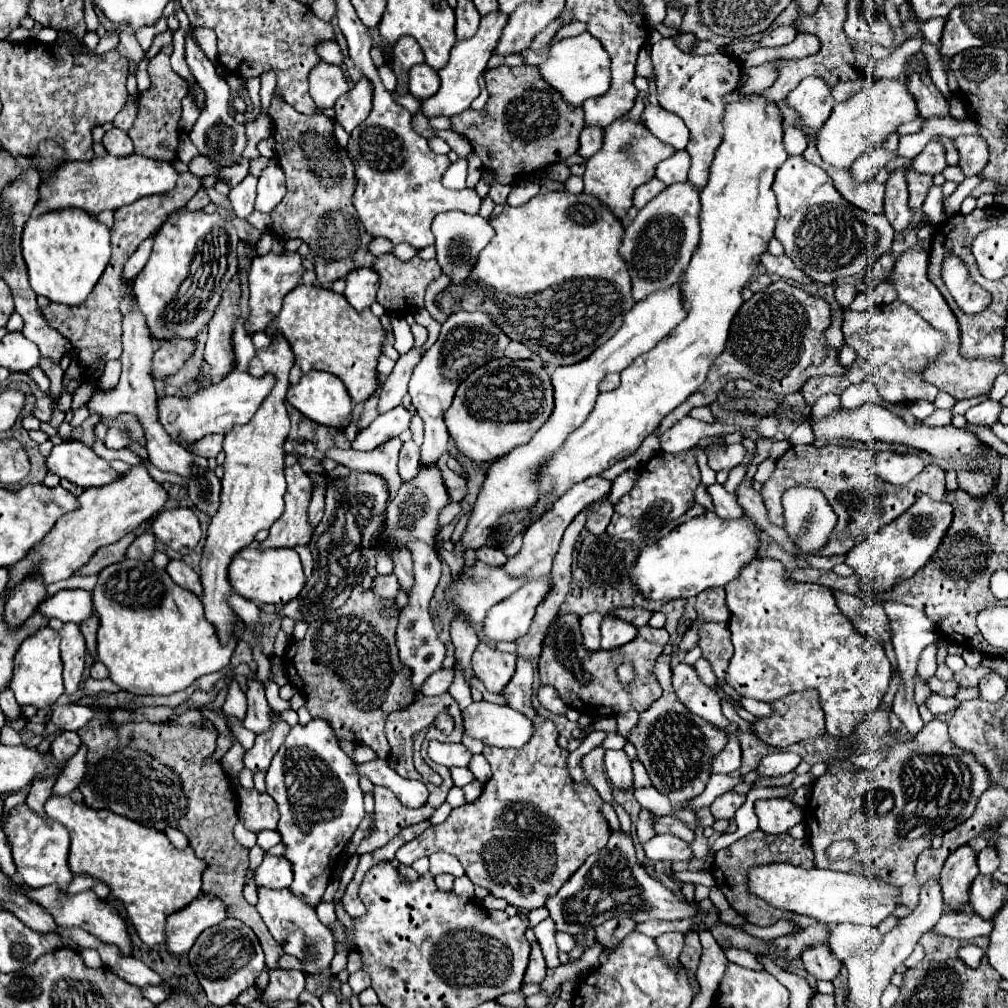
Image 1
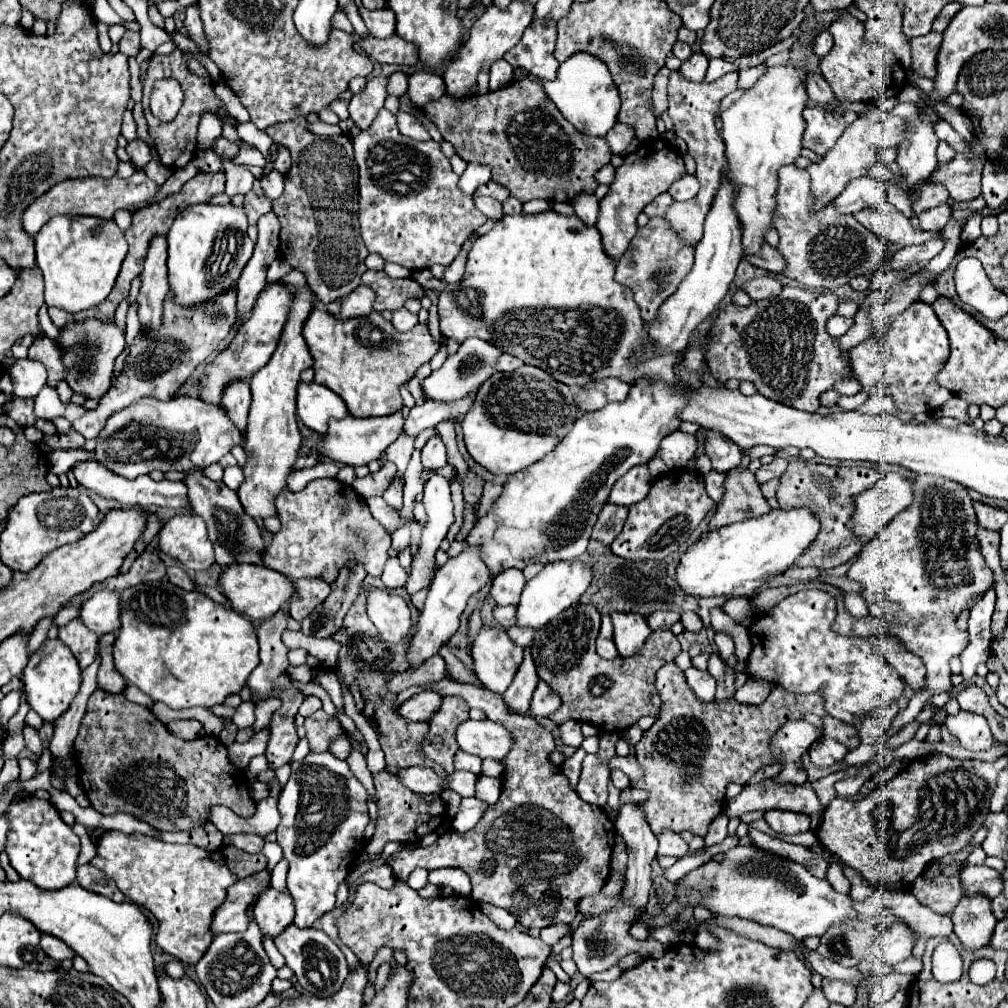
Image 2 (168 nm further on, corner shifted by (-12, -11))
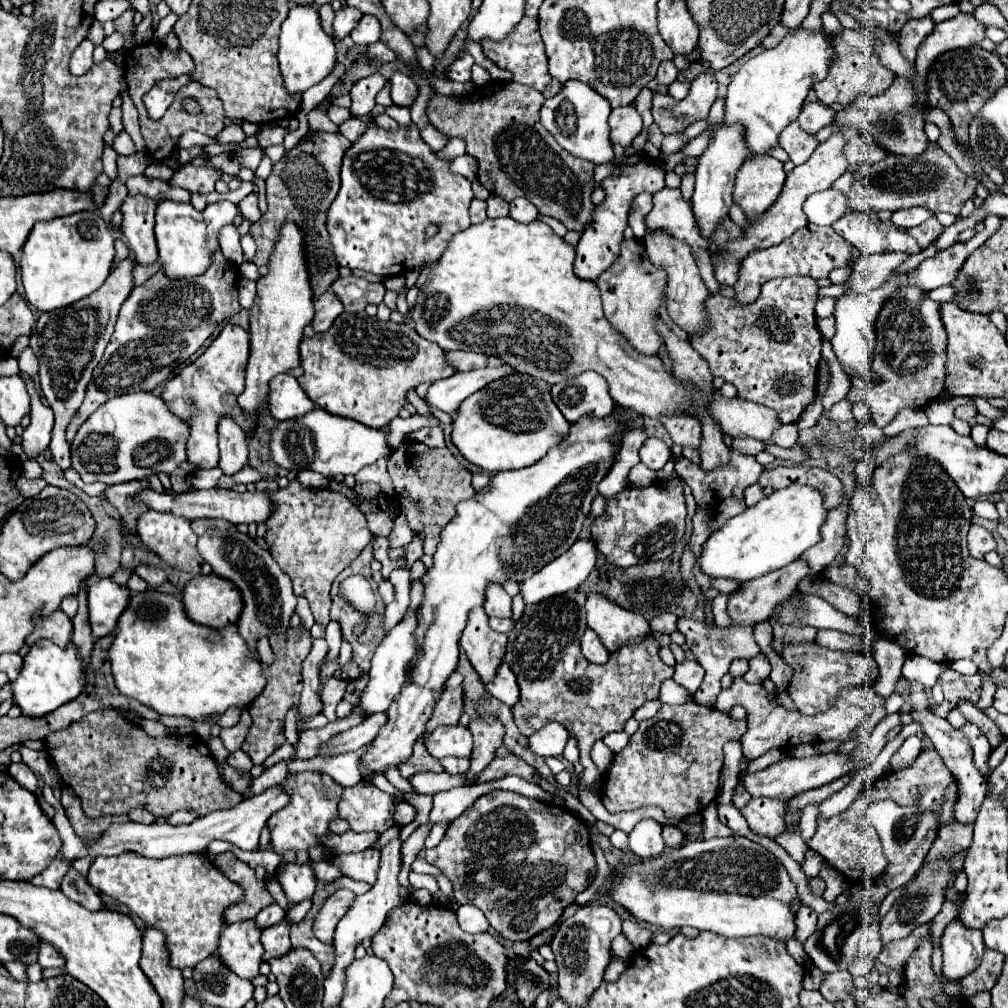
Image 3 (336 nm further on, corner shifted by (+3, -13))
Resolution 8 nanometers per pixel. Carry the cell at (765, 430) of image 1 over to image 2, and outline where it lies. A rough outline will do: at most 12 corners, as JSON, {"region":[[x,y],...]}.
{"region":[[676,431],[662,439],[658,457],[682,469],[694,457],[696,437]]}

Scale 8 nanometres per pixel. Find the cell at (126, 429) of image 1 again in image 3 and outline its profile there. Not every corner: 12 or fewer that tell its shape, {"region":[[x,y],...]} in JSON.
{"region":[[145,391],[101,405],[71,443],[105,485],[173,473],[189,421]]}

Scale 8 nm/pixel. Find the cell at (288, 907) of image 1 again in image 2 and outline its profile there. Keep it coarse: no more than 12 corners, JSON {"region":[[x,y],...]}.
{"region":[[290,925],[274,945],[308,995],[332,997],[348,963],[324,931]]}

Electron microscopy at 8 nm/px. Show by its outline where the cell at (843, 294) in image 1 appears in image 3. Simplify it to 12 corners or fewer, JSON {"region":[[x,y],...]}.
{"region":[[839,267],[829,273],[833,285],[849,279],[851,267]]}

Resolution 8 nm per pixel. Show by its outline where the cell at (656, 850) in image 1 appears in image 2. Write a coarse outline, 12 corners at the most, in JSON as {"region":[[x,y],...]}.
{"region":[[664,831],[658,837],[658,853],[686,857],[688,845],[678,833]]}

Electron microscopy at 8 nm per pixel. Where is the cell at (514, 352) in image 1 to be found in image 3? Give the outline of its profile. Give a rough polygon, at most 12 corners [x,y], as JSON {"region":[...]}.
{"region":[[445,351],[457,371],[503,365],[497,357],[469,351]]}

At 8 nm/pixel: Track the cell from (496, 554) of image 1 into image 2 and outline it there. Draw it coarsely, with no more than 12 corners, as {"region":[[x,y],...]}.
{"region":[[520,569],[494,577],[496,605],[518,605],[526,579]]}

